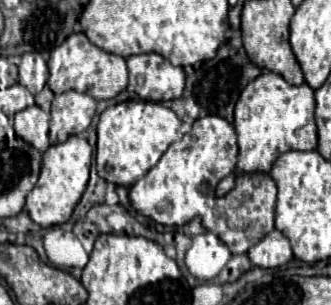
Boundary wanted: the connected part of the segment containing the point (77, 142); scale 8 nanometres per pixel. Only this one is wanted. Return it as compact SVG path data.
M70 136L62 144L54 144L44 152L42 172L34 190L26 196L26 208L30 218L42 228L58 226L70 220L76 204L80 202L90 174L92 164L92 146L82 136Z

